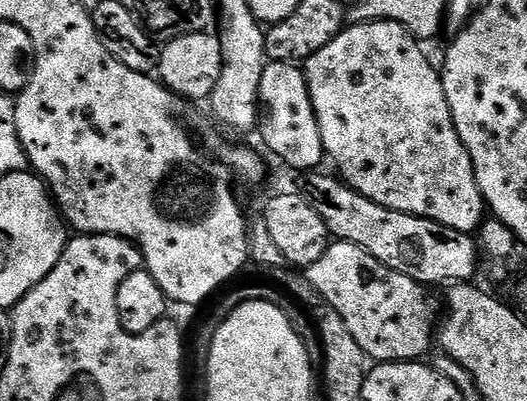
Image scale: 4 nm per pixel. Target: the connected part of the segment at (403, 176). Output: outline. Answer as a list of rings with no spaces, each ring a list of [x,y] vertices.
[[[378,19],[372,23],[353,23],[344,26],[343,32],[337,37],[333,37],[333,41],[329,41],[329,45],[325,45],[325,49],[313,53],[313,57],[307,59],[305,74],[309,85],[309,97],[313,101],[313,113],[317,117],[317,125],[321,129],[323,150],[326,158],[330,162],[331,159],[335,162],[335,167],[340,172],[335,171],[341,176],[343,183],[355,190],[356,193],[368,198],[369,201],[384,206],[387,210],[432,219],[432,221],[439,222],[443,226],[448,226],[449,229],[475,233],[482,228],[489,208],[483,202],[483,194],[477,185],[477,177],[473,169],[473,161],[469,157],[469,149],[465,149],[465,145],[455,128],[453,113],[449,109],[449,101],[445,101],[445,89],[443,88],[443,76],[440,68],[436,64],[434,67],[427,60],[426,53],[419,47],[422,47],[420,40],[405,30],[397,21]]]

